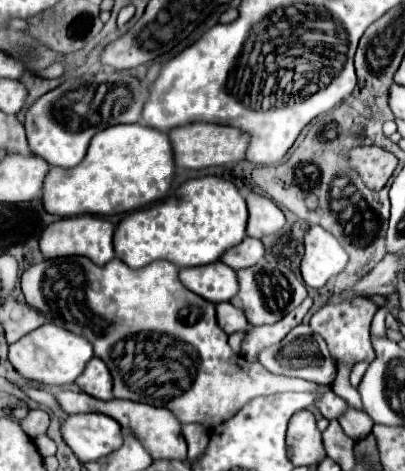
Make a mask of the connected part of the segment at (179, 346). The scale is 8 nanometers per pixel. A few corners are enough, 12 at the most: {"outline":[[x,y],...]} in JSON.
{"outline":[[44,260],[28,306],[88,338],[114,398],[216,428],[312,392],[228,346],[178,268]]}

